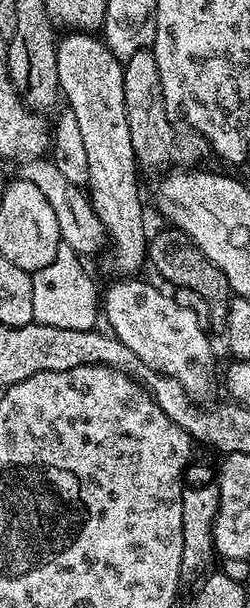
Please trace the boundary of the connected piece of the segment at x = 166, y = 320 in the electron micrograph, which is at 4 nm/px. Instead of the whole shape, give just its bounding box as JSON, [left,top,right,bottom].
[101,276,215,404]

